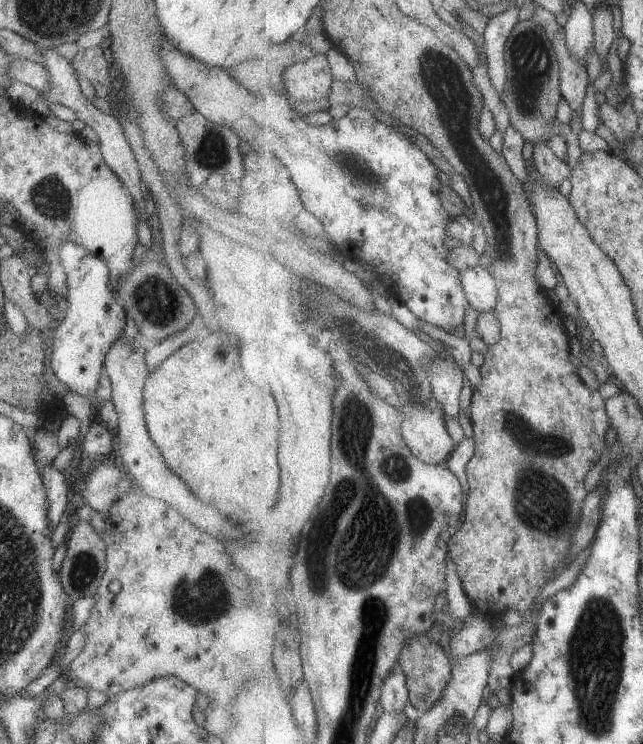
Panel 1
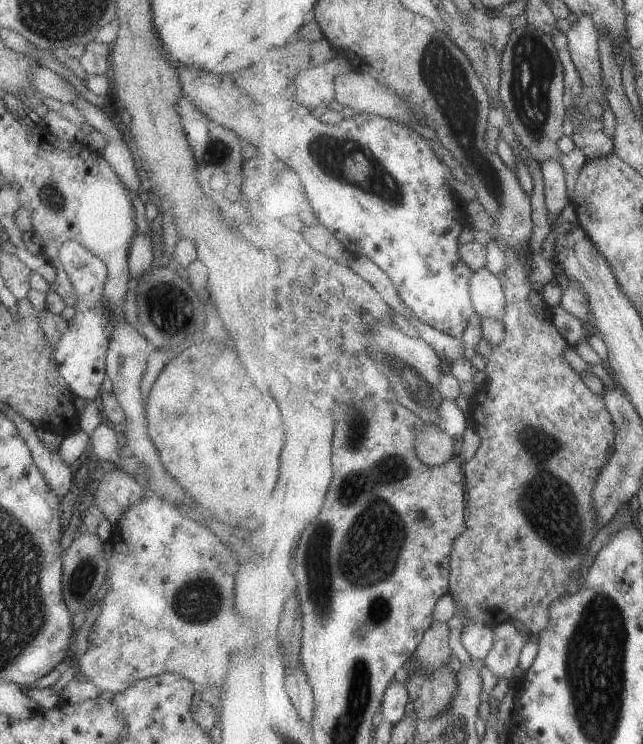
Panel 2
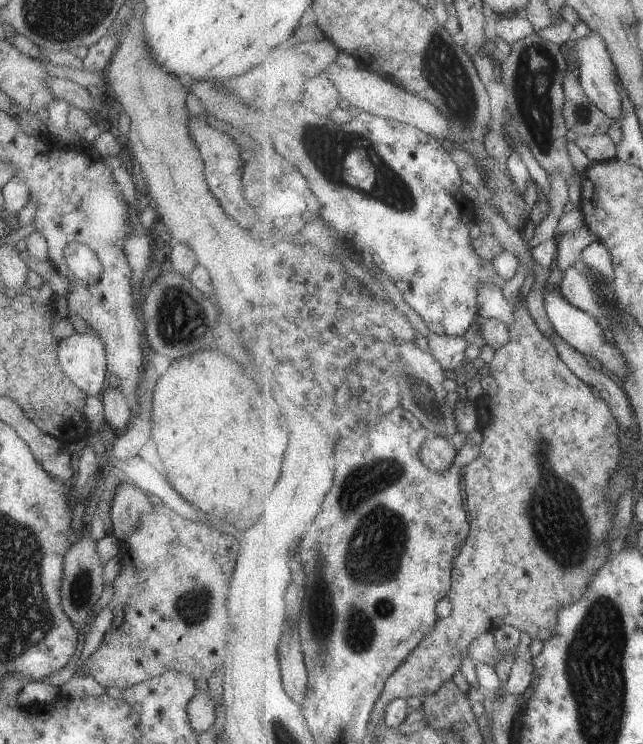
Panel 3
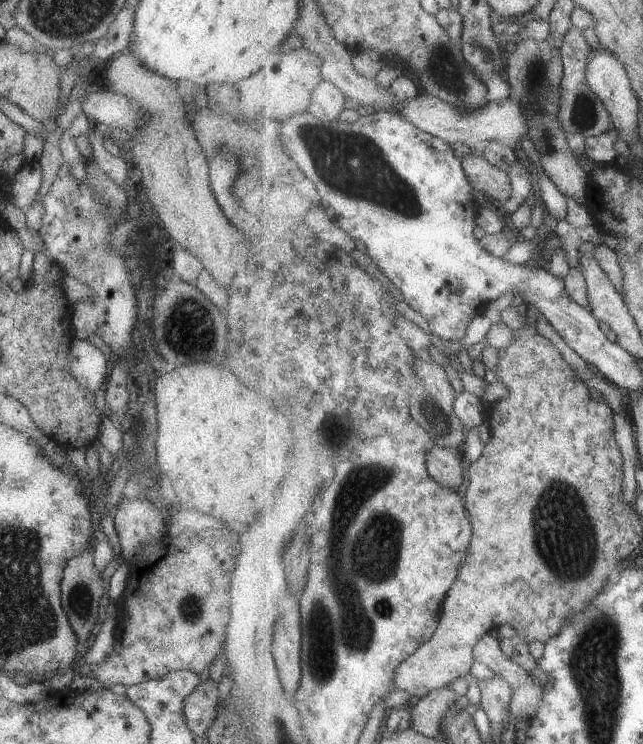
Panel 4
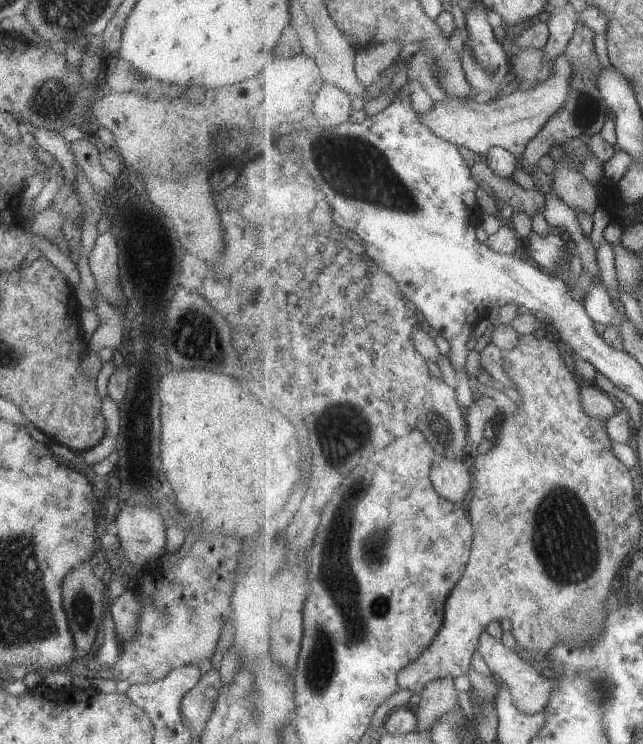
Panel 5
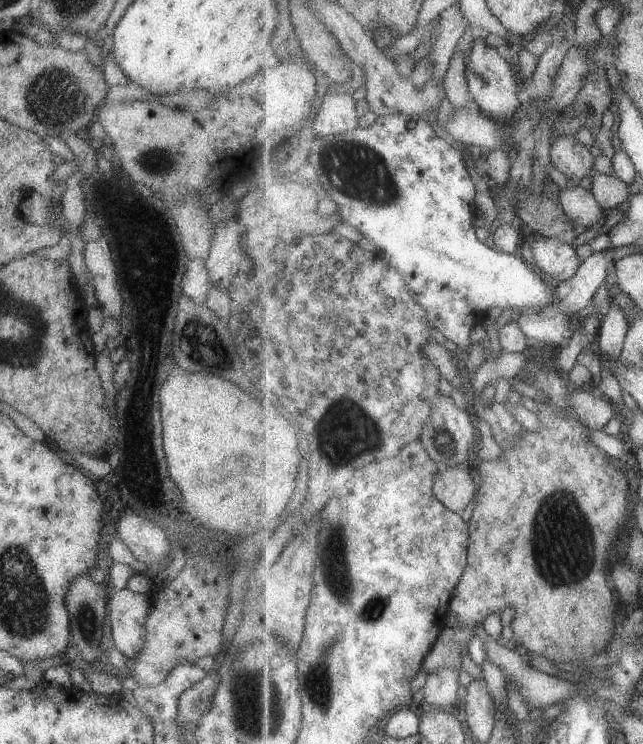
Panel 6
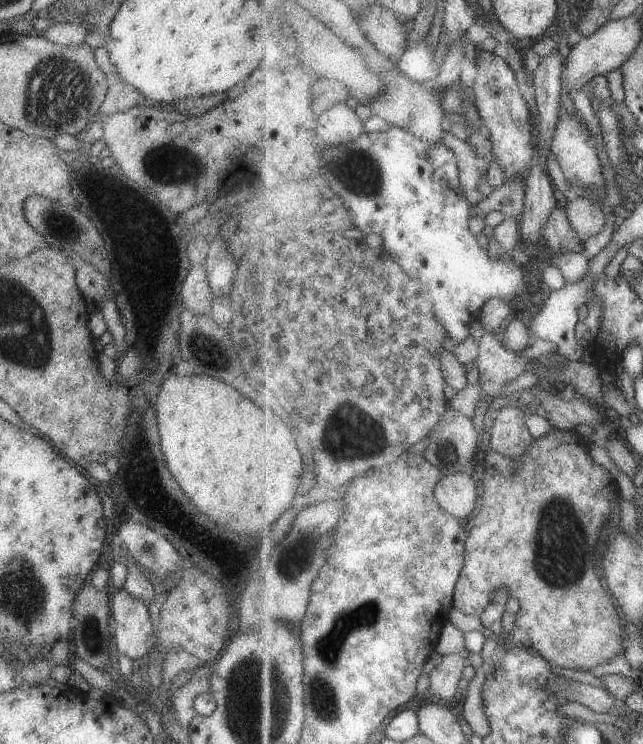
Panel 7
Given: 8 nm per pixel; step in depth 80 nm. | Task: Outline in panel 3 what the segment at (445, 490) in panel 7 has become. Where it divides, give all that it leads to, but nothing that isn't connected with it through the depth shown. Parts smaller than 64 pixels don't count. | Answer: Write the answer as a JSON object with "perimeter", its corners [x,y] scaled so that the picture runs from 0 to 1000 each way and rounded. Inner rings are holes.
{"perimeter":[[[669,585],[666,591],[658,594],[652,610],[661,626],[678,634],[692,634],[705,626],[714,608],[697,589]]]}

